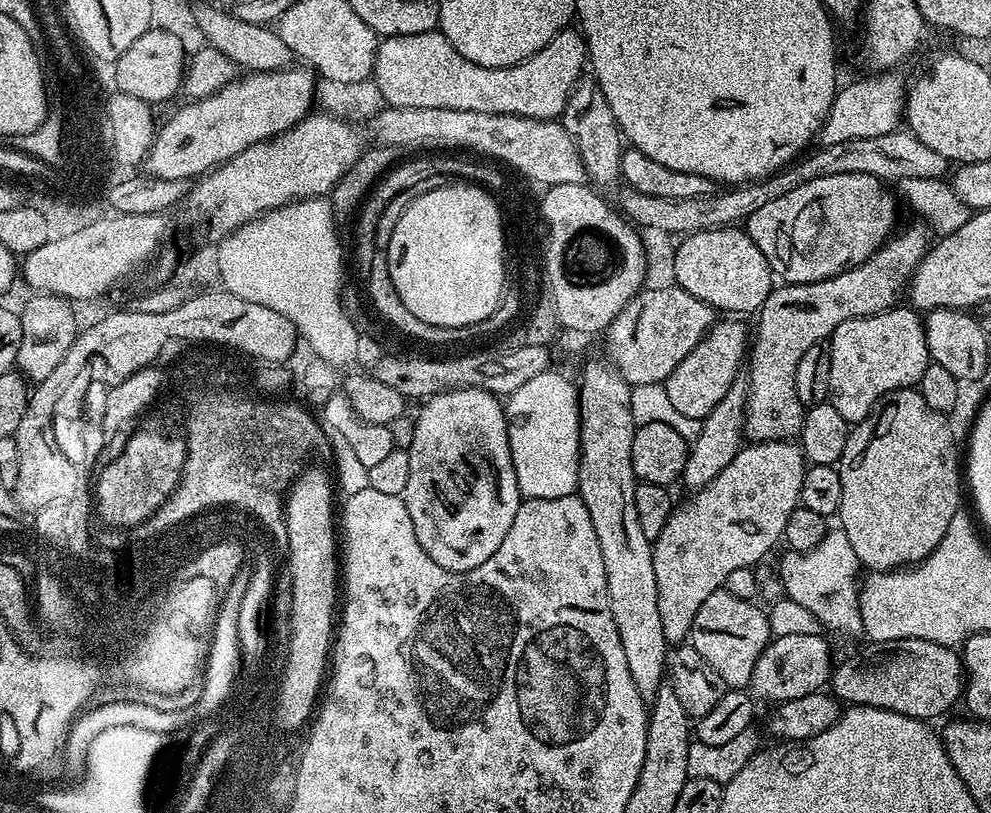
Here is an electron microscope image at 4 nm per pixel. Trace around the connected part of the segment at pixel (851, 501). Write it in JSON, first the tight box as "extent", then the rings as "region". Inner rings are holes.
{"extent":[838,387,962,572],"region":[[[911,387],[886,394],[877,402],[871,414],[851,429],[846,438],[846,450],[842,450],[838,465],[842,478],[838,521],[865,569],[889,572],[917,565],[938,546],[950,518],[962,508],[962,452],[951,428],[952,420],[943,412],[930,410],[926,398],[922,398],[915,387]]]}

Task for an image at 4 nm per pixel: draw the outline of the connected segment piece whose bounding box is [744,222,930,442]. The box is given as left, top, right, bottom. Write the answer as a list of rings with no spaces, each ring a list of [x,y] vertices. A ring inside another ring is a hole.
[[[915,223],[909,228],[902,229],[903,227],[901,227],[895,233],[894,238],[889,238],[875,254],[866,258],[866,262],[848,268],[845,272],[809,284],[781,283],[779,286],[773,287],[772,293],[760,307],[758,313],[760,321],[756,324],[756,332],[754,328],[754,339],[750,344],[752,369],[748,373],[746,372],[748,401],[744,407],[744,436],[749,441],[795,441],[799,437],[806,409],[798,398],[798,390],[794,390],[794,370],[798,370],[798,362],[802,359],[802,354],[806,354],[806,350],[810,350],[810,346],[827,341],[832,332],[838,326],[842,326],[842,322],[850,322],[854,318],[885,312],[899,301],[896,299],[902,296],[907,289],[917,266],[924,261],[924,256],[930,249],[929,229],[923,223]]]

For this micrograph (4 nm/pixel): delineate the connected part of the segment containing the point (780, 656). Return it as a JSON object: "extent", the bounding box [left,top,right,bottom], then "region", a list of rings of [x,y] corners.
{"extent":[750,634,834,702],"region":[[[797,634],[769,640],[758,662],[754,662],[754,674],[750,685],[752,696],[760,702],[761,700],[783,702],[821,691],[829,683],[829,677],[834,669],[832,652],[823,638],[824,636],[820,634],[816,636]]]}

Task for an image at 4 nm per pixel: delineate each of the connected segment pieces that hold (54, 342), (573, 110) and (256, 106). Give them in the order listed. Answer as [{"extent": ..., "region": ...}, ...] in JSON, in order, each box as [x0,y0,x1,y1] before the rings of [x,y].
[{"extent":[15,292,78,382],"region":[[[50,292],[32,294],[25,302],[24,308],[19,309],[22,322],[22,346],[18,350],[15,367],[21,376],[32,382],[39,382],[53,373],[58,362],[66,357],[66,352],[75,342],[78,333],[76,312],[71,303],[63,296],[54,296]]]},{"extent":[562,75,622,189],"region":[[[581,75],[580,81],[572,87],[570,98],[564,107],[562,123],[573,139],[578,154],[584,163],[587,179],[597,189],[612,187],[621,181],[620,154],[622,151],[622,133],[620,125],[614,118],[614,110],[606,102],[606,94],[602,94],[602,86],[597,82],[595,75]]]},{"extent":[146,67,318,180],"region":[[[296,67],[279,68],[276,72],[248,72],[214,94],[192,100],[185,108],[178,109],[165,124],[163,121],[152,139],[146,161],[147,175],[159,180],[199,178],[242,154],[242,150],[293,128],[313,111],[312,99],[318,96],[317,77],[307,67]]]}]

